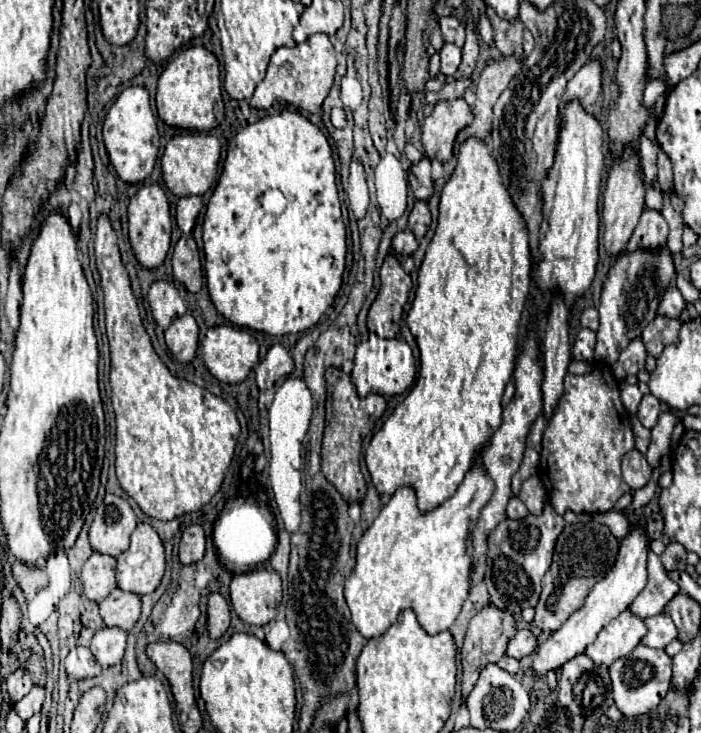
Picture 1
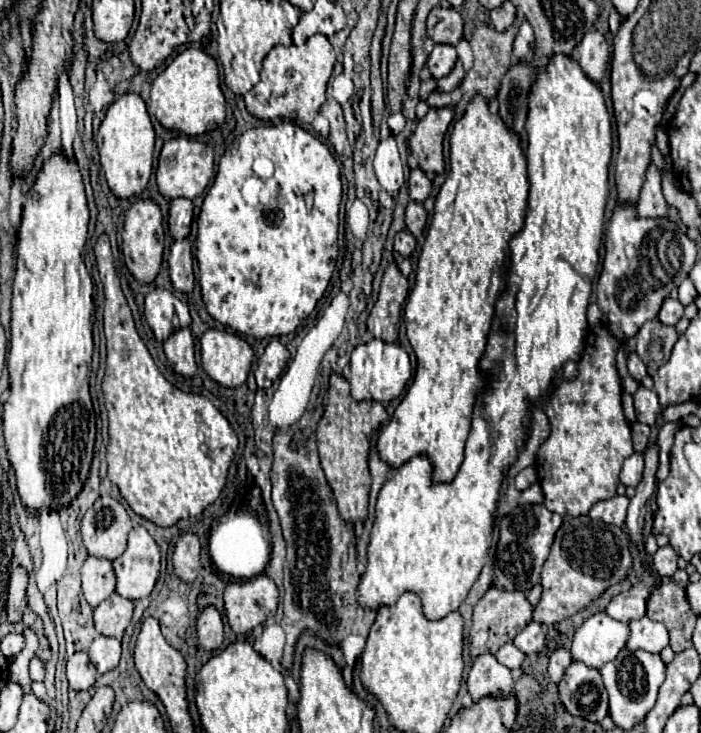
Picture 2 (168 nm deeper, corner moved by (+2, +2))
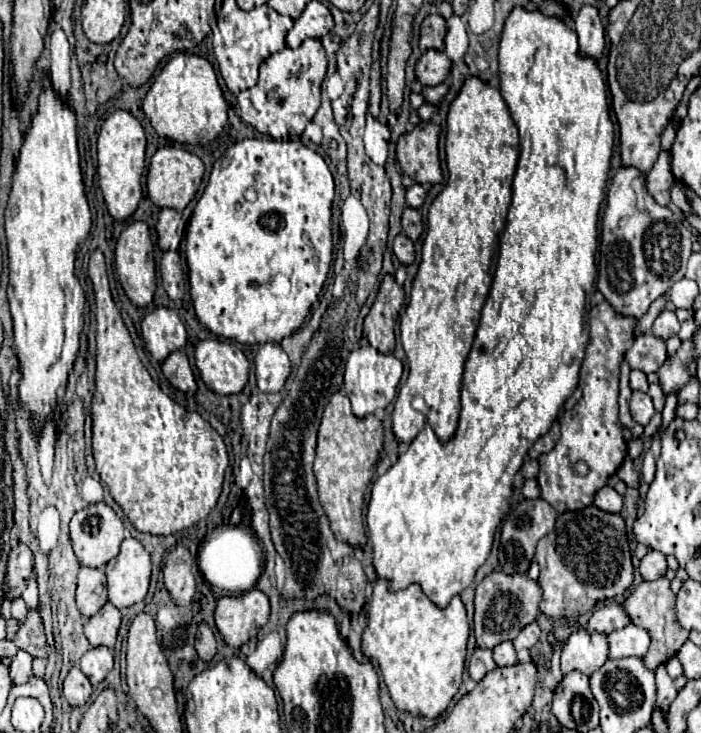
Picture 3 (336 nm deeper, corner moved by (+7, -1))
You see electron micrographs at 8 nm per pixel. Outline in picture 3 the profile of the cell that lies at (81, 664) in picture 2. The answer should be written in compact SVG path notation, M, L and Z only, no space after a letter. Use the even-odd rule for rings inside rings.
M73 665L63 681L63 695L69 701L71 707L79 707L83 703L87 703L87 699L91 697L91 683L87 679L87 675L79 669L79 665Z

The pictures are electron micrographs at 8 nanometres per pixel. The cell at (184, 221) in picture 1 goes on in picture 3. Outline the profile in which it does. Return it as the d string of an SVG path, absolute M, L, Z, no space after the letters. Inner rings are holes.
M161 209L157 221L157 241L163 251L173 247L173 239L177 237L179 225L181 225L181 213L177 209Z

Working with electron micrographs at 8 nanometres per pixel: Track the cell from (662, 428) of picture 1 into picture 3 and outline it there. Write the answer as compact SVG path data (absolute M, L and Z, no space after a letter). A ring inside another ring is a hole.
M611 601L609 605L597 609L597 611L591 615L591 619L589 619L589 623L587 623L587 629L609 635L611 631L623 629L623 627L627 627L629 623L631 623L631 619L629 619L623 603Z

